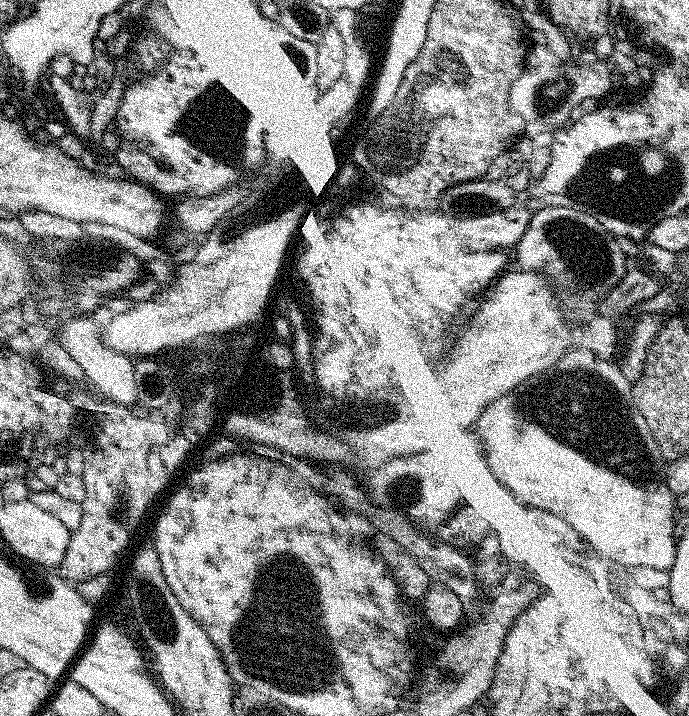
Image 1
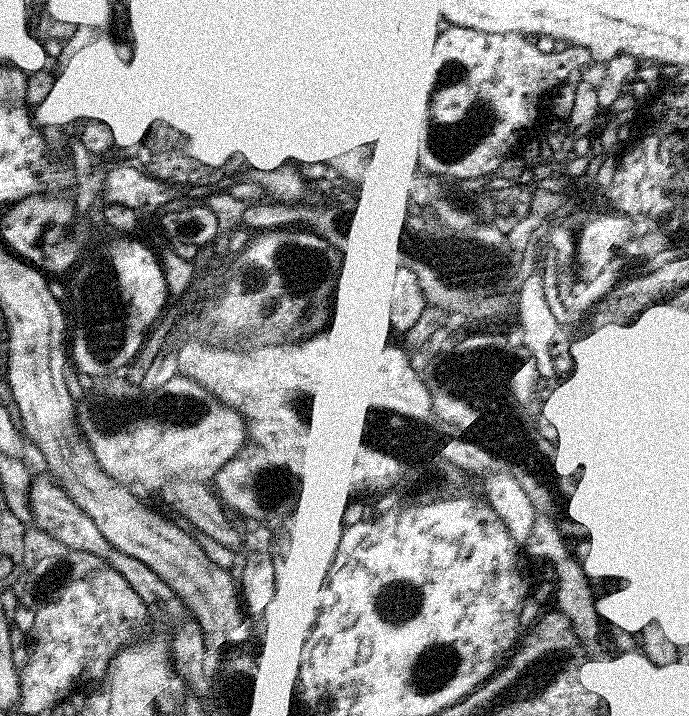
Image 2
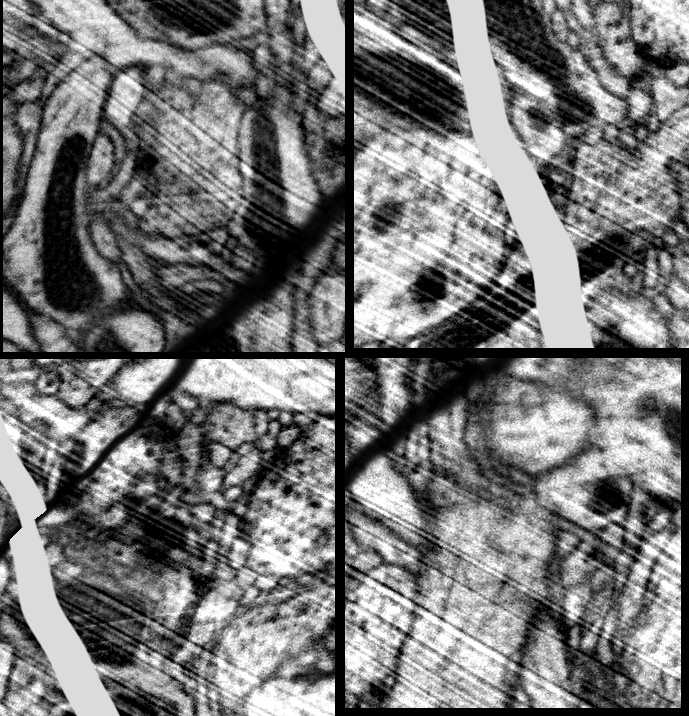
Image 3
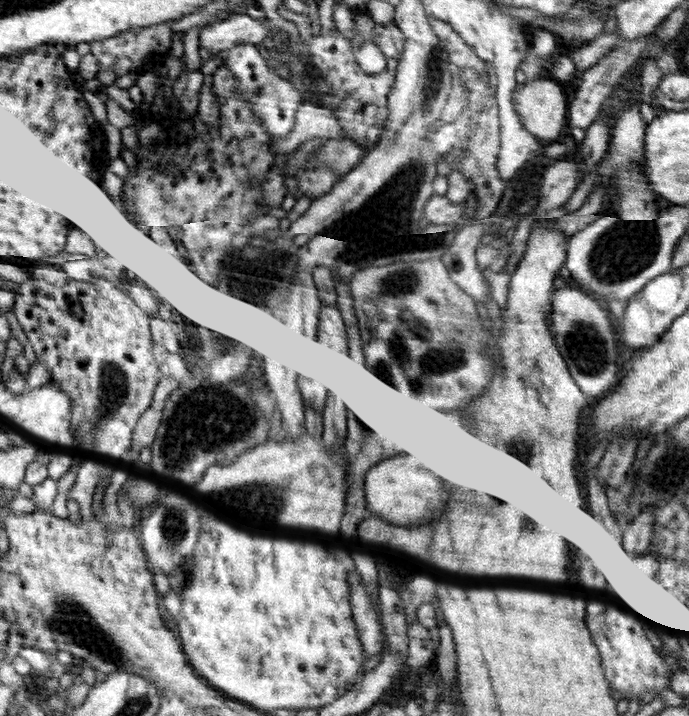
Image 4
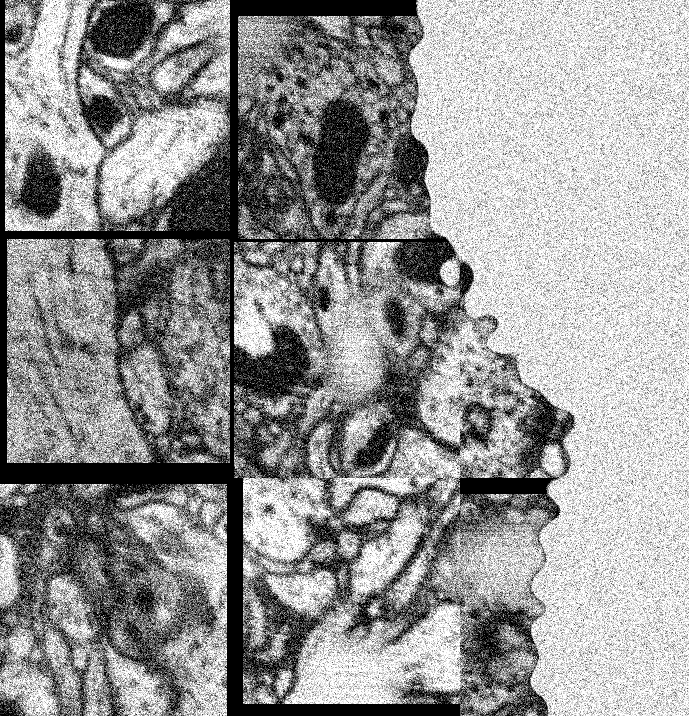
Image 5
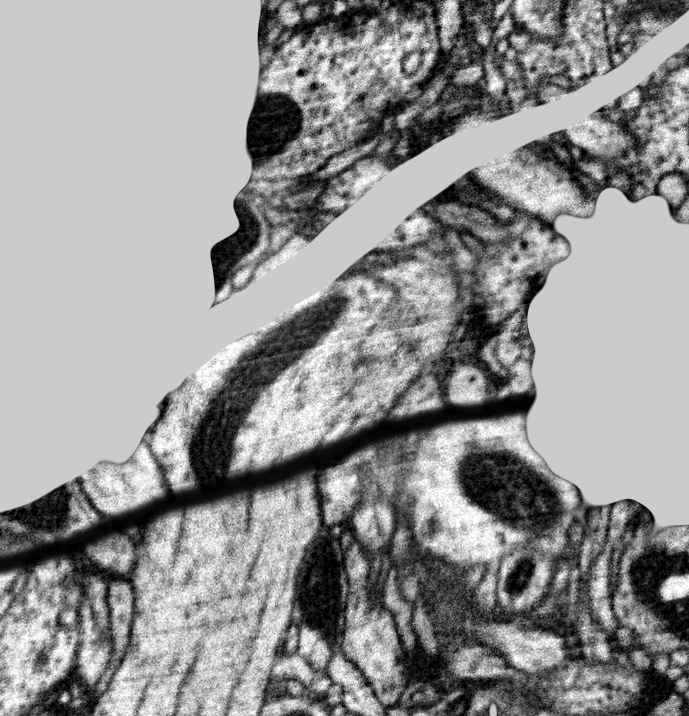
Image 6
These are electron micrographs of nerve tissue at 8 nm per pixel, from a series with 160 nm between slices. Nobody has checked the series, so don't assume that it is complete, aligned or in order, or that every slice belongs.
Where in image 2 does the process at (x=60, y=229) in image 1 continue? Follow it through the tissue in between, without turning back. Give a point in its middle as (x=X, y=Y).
(x=597, y=241)

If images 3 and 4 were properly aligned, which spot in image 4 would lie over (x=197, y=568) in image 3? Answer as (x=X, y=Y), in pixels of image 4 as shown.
(x=140, y=216)

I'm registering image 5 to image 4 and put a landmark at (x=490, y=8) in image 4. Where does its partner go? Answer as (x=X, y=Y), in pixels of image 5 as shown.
(x=269, y=503)

